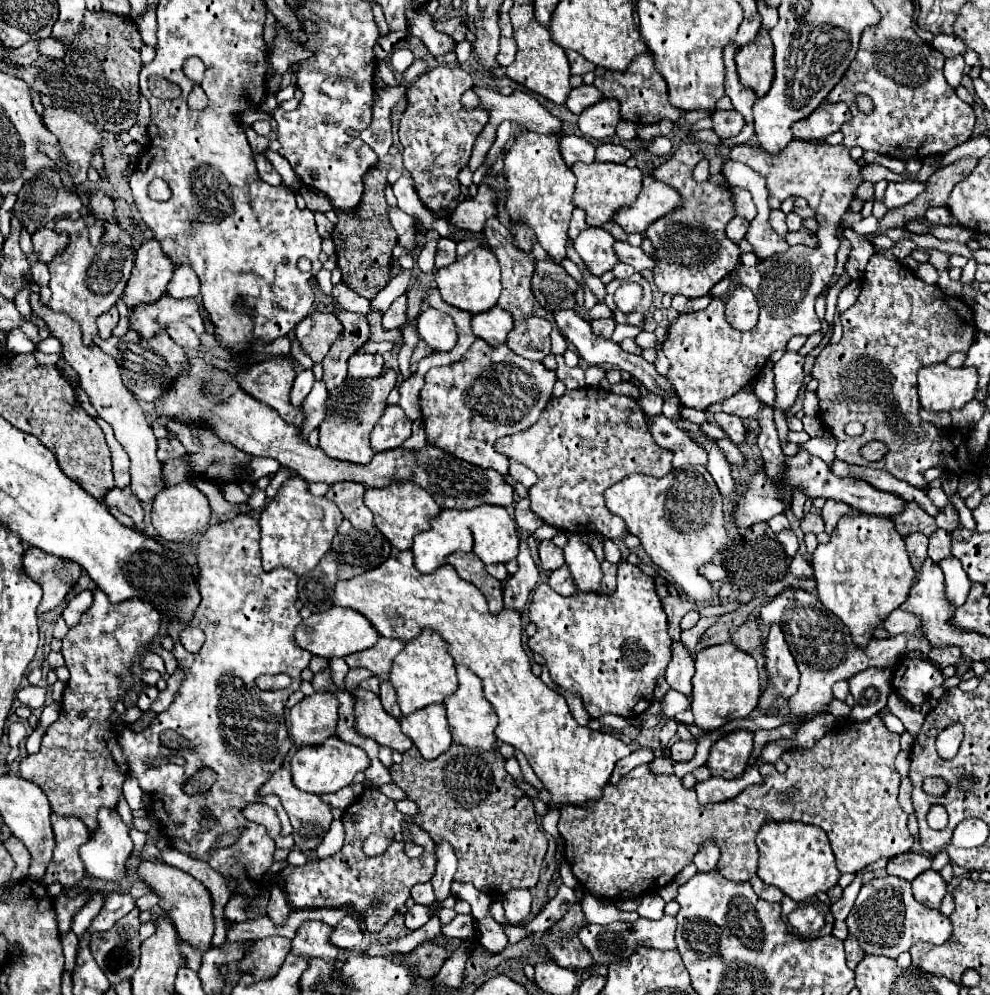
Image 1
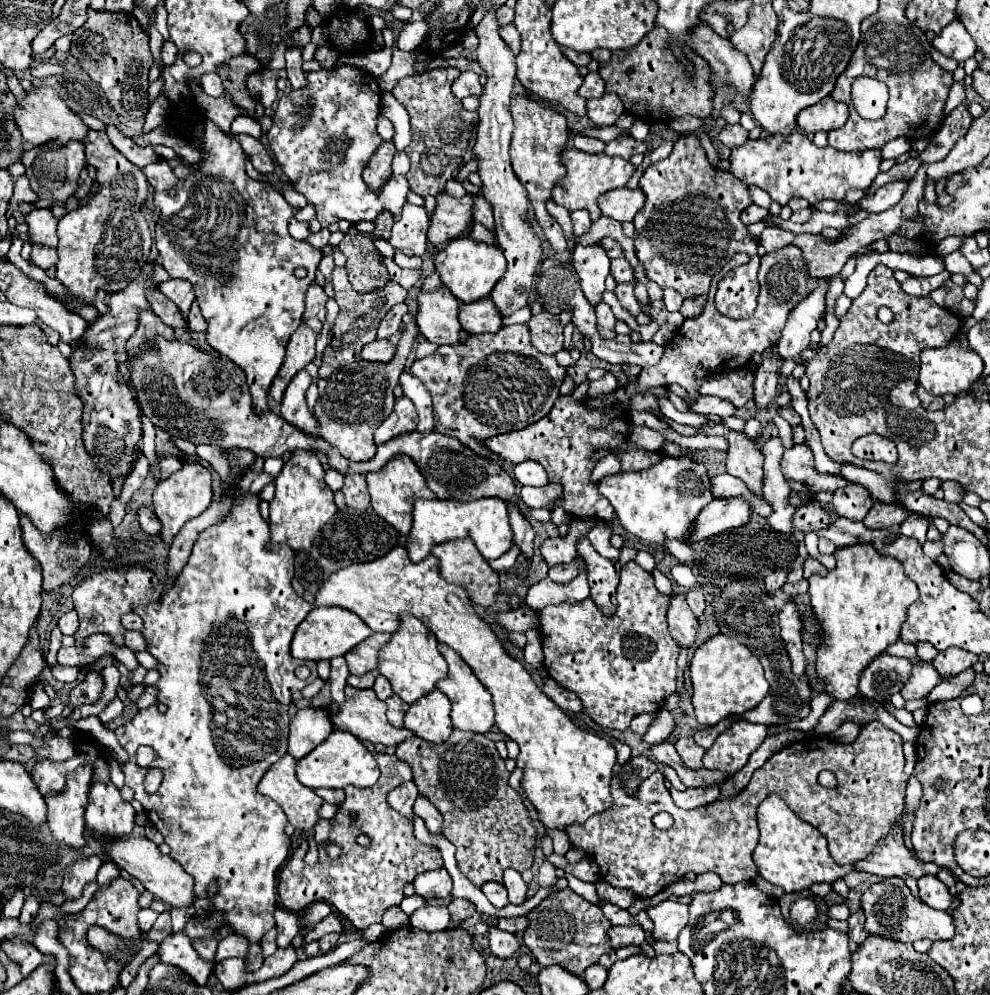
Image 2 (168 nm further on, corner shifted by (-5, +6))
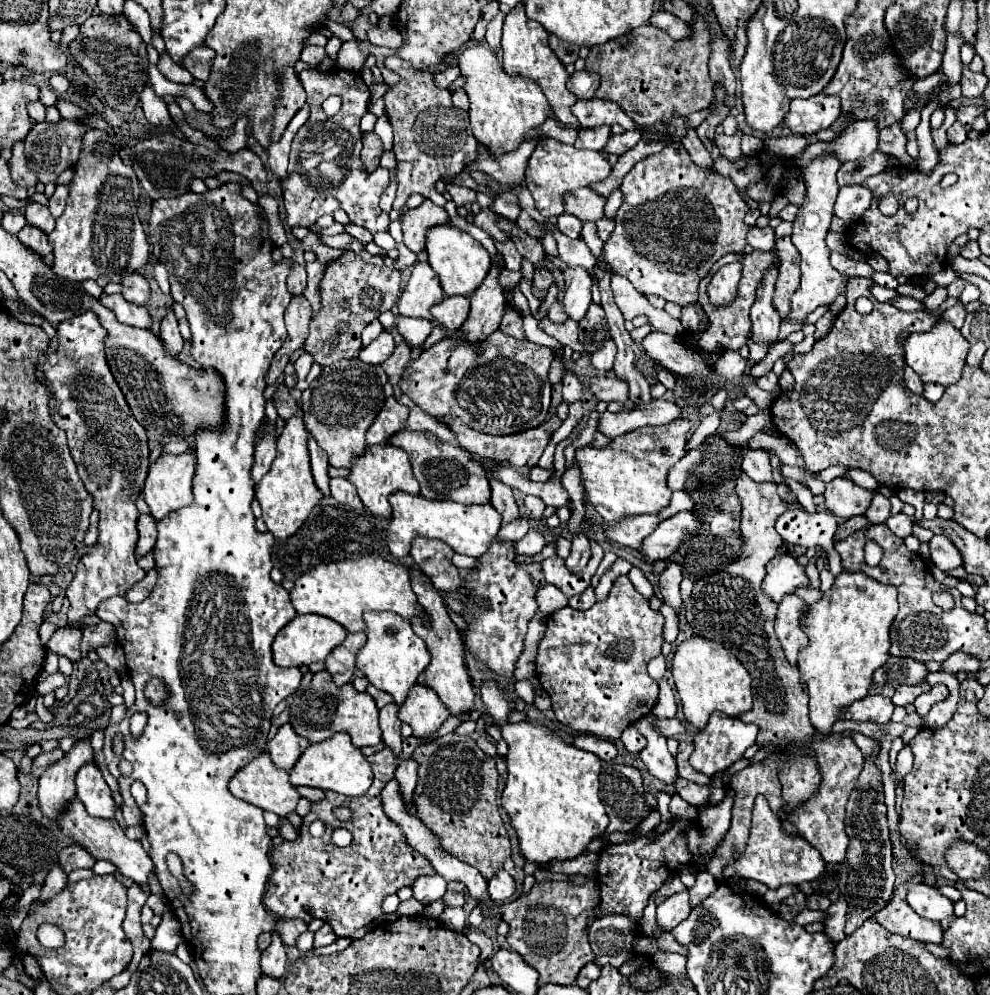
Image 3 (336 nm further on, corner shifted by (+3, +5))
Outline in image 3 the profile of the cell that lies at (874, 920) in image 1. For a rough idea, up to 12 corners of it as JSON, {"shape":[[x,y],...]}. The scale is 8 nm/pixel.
{"shape":[[892,897],[874,917],[890,933],[942,941],[942,925]]}

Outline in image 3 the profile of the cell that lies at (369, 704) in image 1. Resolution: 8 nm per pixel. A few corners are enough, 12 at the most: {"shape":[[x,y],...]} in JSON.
{"shape":[[318,671],[290,697],[290,723],[310,743],[346,731],[382,743],[378,707]]}

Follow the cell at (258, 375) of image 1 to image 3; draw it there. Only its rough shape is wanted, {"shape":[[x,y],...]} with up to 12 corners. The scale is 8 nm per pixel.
{"shape":[[306,297],[286,309],[288,339],[274,355],[266,383],[274,385],[290,355],[304,347],[312,309]]}

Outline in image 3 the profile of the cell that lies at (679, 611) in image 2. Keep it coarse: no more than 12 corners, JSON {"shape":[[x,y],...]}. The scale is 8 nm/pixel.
{"shape":[[670,563],[660,575],[662,601],[682,609],[682,567]]}

